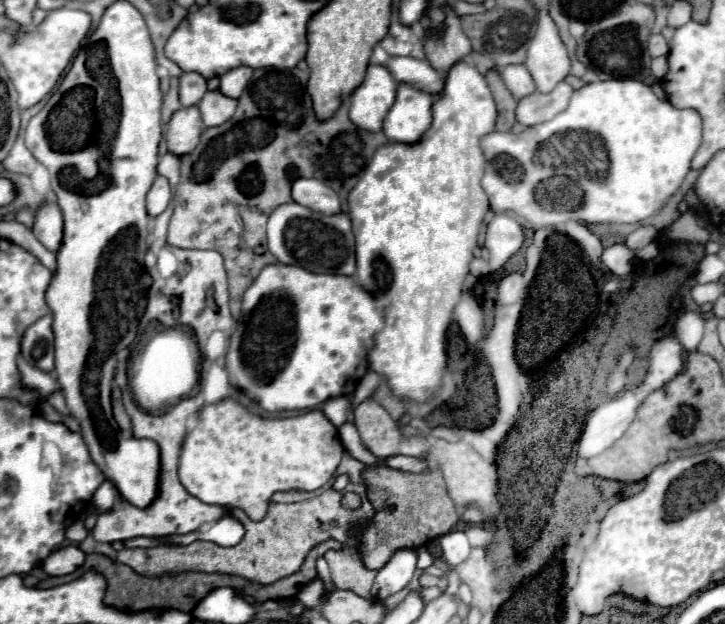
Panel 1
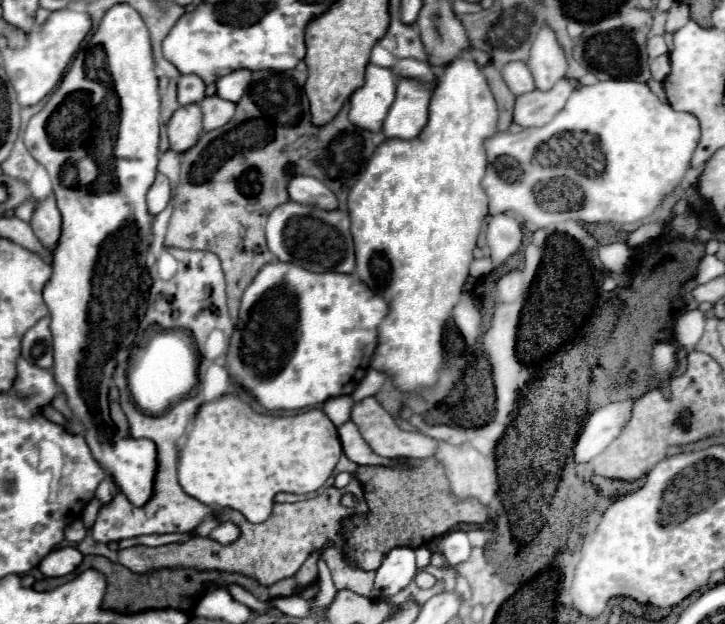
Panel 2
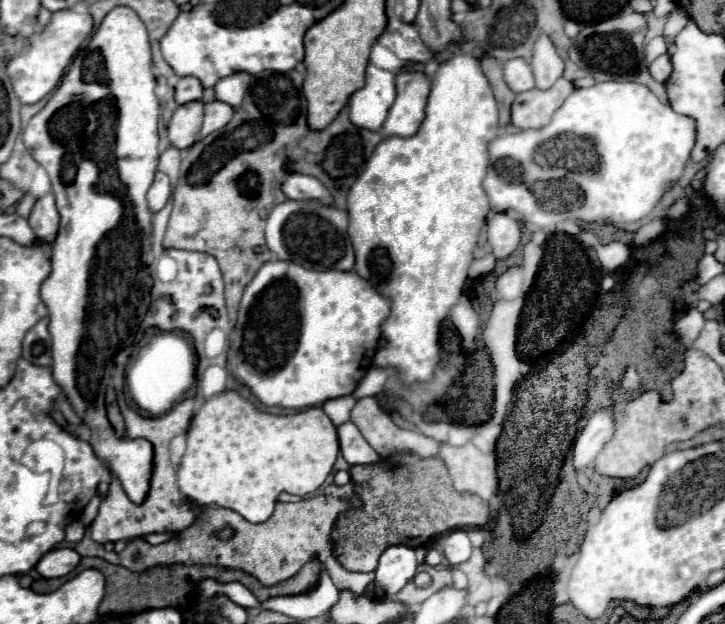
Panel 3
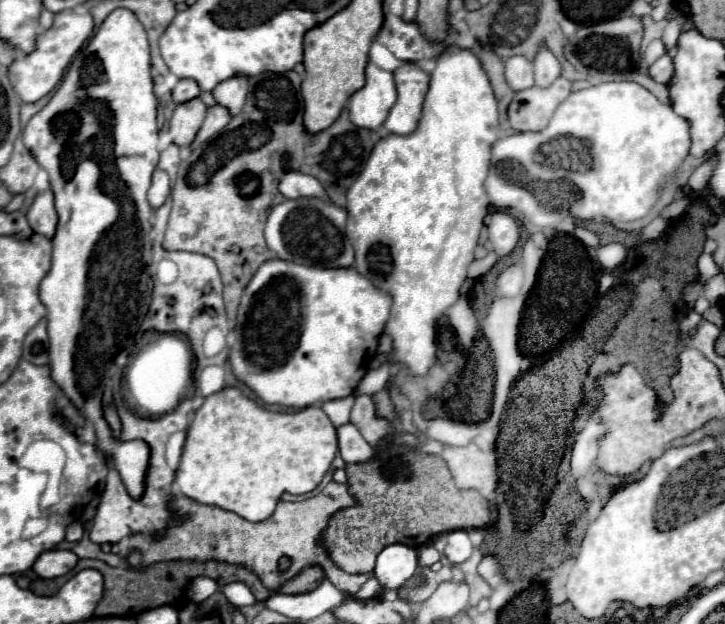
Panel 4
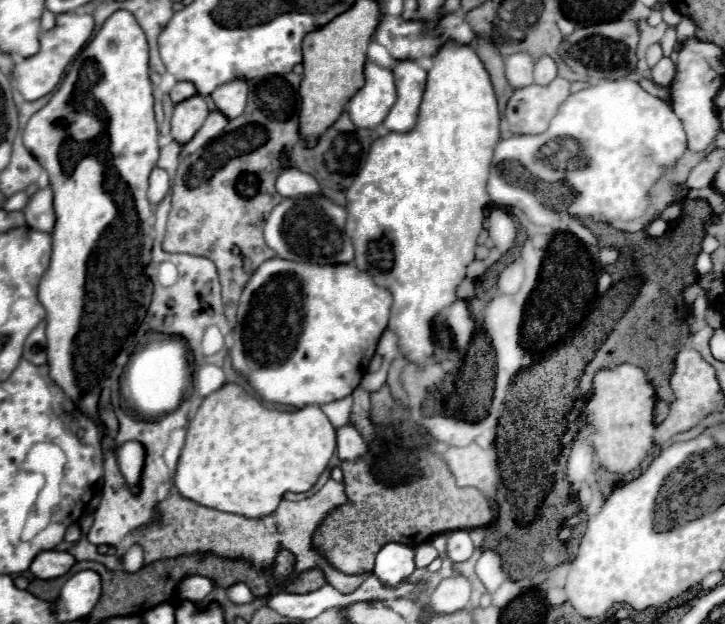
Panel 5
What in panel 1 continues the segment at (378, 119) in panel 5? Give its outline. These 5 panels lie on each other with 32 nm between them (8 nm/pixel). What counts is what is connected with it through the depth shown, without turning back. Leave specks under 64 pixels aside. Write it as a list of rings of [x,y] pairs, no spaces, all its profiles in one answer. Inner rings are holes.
[[[370,66],[364,82],[352,92],[350,120],[368,132],[380,132],[382,120],[396,100],[398,82],[384,66]]]

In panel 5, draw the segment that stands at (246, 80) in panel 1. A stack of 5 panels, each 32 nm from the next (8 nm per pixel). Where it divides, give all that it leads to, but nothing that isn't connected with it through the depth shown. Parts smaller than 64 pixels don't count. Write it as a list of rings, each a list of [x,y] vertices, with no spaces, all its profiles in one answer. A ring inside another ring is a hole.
[[[232,80],[228,84],[220,84],[220,88],[212,92],[212,98],[218,110],[222,110],[228,118],[236,118],[244,110],[248,94],[249,85],[246,80]]]

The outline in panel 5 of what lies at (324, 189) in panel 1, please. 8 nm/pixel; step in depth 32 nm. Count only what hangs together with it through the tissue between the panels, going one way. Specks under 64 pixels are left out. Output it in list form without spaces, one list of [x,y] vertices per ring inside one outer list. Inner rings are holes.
[[[286,168],[280,172],[276,180],[276,190],[282,196],[312,196],[312,194],[322,194],[320,184],[316,182],[314,176],[300,172],[296,168]]]

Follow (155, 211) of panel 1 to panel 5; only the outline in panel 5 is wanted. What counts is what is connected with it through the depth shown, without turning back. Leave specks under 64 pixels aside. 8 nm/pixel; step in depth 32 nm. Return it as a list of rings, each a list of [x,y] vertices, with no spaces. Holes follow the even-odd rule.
[[[154,168],[150,174],[150,188],[148,188],[148,200],[152,204],[160,204],[164,200],[164,196],[168,194],[170,182],[168,182],[168,174],[162,168]]]

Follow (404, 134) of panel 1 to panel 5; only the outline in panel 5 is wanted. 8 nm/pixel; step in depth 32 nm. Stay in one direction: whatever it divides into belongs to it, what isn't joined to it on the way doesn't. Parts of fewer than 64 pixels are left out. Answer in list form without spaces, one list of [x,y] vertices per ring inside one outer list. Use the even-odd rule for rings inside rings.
[[[404,60],[392,72],[396,78],[398,98],[384,120],[384,128],[404,134],[416,126],[420,102],[426,90],[426,70],[412,60]]]

